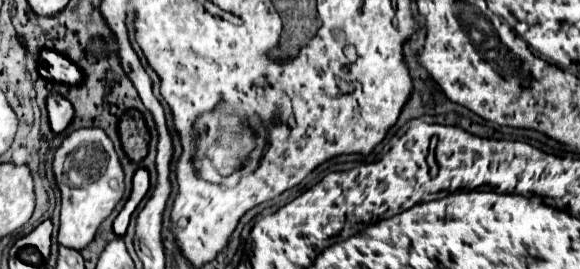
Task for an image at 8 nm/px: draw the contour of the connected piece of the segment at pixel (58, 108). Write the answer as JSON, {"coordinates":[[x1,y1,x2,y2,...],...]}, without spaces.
{"coordinates":[[50,94,48,96,48,116,50,116,50,128,60,134,64,132,72,120,74,120,74,106,60,94]]}

